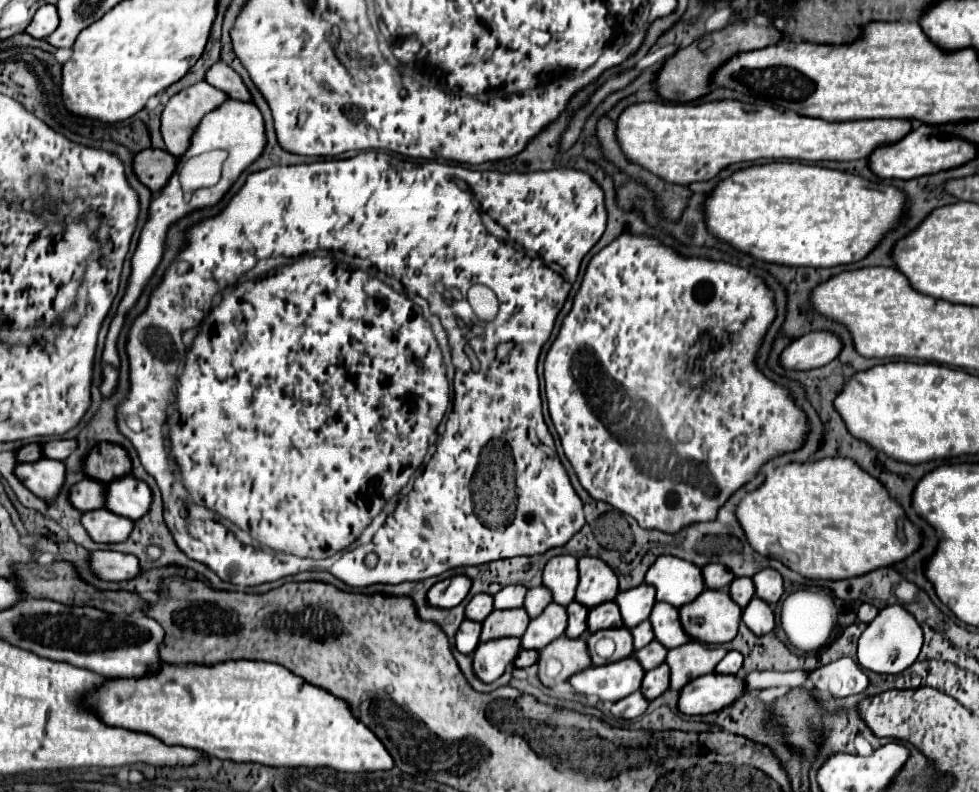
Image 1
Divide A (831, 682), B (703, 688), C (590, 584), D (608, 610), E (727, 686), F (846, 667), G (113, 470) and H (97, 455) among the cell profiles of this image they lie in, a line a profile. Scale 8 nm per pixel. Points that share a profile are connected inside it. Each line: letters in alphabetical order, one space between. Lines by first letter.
A F
B E
C
D
G H

